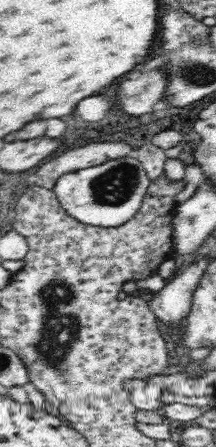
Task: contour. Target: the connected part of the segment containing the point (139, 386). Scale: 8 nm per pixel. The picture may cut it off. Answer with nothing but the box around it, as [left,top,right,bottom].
[125,373,167,412]

